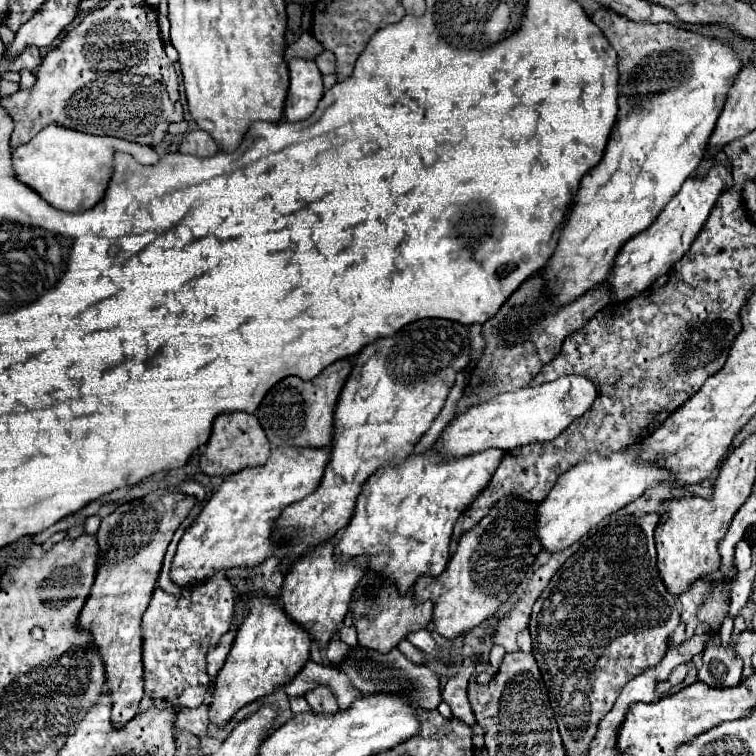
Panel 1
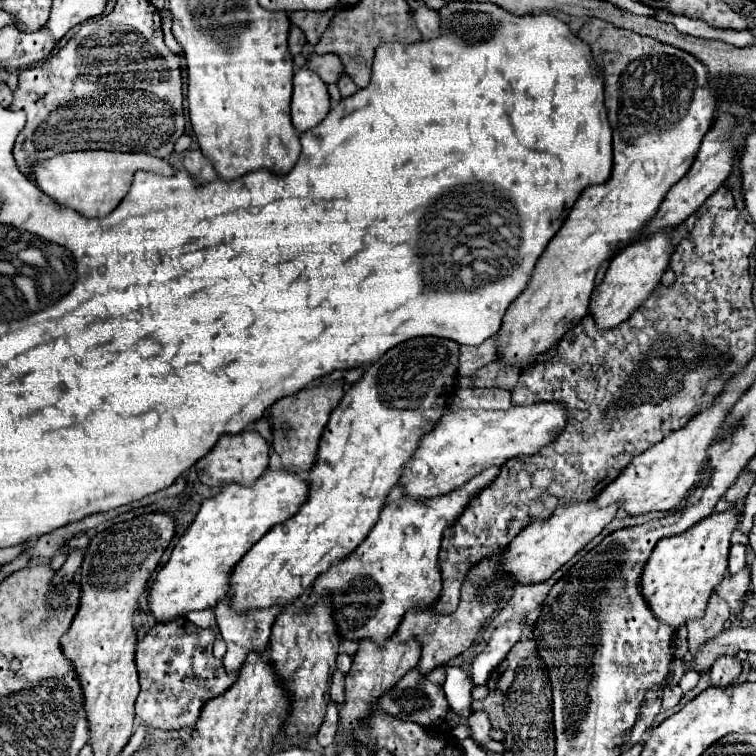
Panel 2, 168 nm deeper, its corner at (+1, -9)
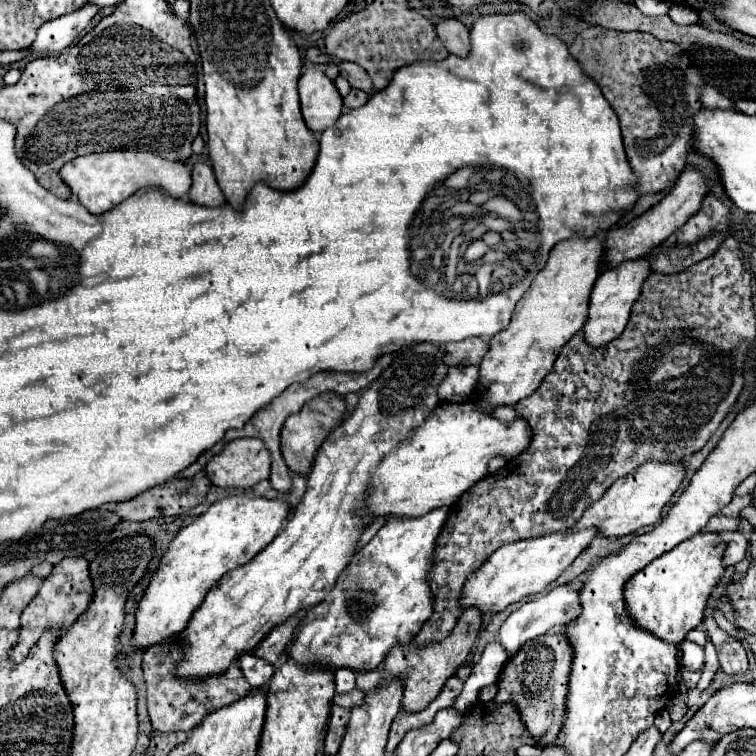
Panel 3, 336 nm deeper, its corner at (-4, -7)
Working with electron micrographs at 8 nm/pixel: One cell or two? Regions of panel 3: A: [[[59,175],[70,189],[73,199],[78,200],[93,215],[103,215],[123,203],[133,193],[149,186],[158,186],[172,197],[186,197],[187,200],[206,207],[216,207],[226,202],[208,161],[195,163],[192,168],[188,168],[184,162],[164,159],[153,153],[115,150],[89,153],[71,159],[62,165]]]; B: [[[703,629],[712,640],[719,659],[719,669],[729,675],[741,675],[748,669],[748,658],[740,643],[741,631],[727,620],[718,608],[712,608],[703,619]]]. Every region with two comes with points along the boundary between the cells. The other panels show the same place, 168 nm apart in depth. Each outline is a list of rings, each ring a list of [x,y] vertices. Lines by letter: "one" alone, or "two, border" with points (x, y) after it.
A: two, border (190, 168), (191, 184), (186, 196)
B: two, border (711, 612), (711, 616), (716, 623), (726, 633), (739, 640)

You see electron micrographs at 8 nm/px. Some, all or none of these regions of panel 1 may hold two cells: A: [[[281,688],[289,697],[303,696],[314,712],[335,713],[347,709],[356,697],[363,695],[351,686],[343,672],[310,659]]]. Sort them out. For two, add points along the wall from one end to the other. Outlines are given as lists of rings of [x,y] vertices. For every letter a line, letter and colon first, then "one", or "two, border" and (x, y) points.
A: two, border (303, 696), (318, 684), (325, 685), (335, 696), (339, 709)

